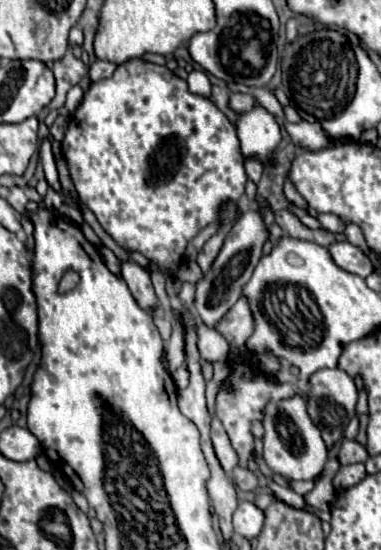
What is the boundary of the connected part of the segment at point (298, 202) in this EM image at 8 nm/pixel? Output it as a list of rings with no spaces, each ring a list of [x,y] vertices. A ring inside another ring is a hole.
[[[289,176],[285,178],[285,186],[283,186],[283,190],[285,190],[285,198],[287,198],[289,202],[293,202],[295,206],[299,206],[299,208],[303,208],[303,210],[307,210],[307,208],[309,208],[309,206],[307,206],[307,202],[299,196],[299,192],[295,190],[295,186],[291,184]]]

